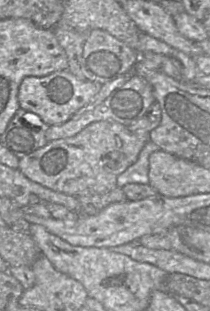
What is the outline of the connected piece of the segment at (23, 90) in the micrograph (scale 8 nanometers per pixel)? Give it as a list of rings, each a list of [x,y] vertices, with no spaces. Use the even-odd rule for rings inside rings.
[[[69,70],[55,71],[42,77],[29,76],[25,77],[19,86],[18,102],[21,109],[37,114],[49,126],[59,125],[71,119],[86,106],[99,93],[102,85],[90,80],[81,80]]]

